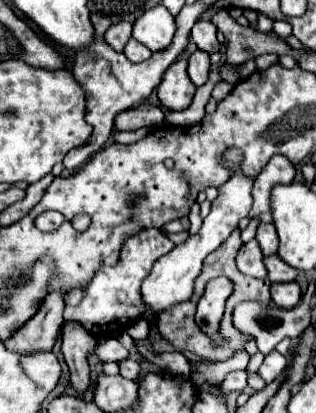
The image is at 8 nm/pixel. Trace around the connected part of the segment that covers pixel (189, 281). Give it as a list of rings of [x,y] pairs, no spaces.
[[[231,148],[221,156],[221,160],[223,160],[223,164],[231,166],[235,170],[235,174],[231,176],[231,180],[227,180],[223,186],[219,186],[219,196],[213,200],[211,212],[203,220],[201,230],[195,236],[189,236],[189,240],[185,244],[179,244],[169,254],[161,256],[153,264],[151,274],[141,284],[141,298],[143,298],[143,304],[147,304],[149,314],[165,312],[171,306],[175,306],[179,302],[185,302],[193,296],[195,278],[201,272],[201,264],[203,264],[205,256],[211,254],[215,248],[219,248],[219,244],[239,226],[239,220],[245,218],[251,210],[251,204],[253,204],[253,196],[251,196],[253,178],[247,178],[239,172],[239,164],[243,160],[243,154],[237,148]]]

